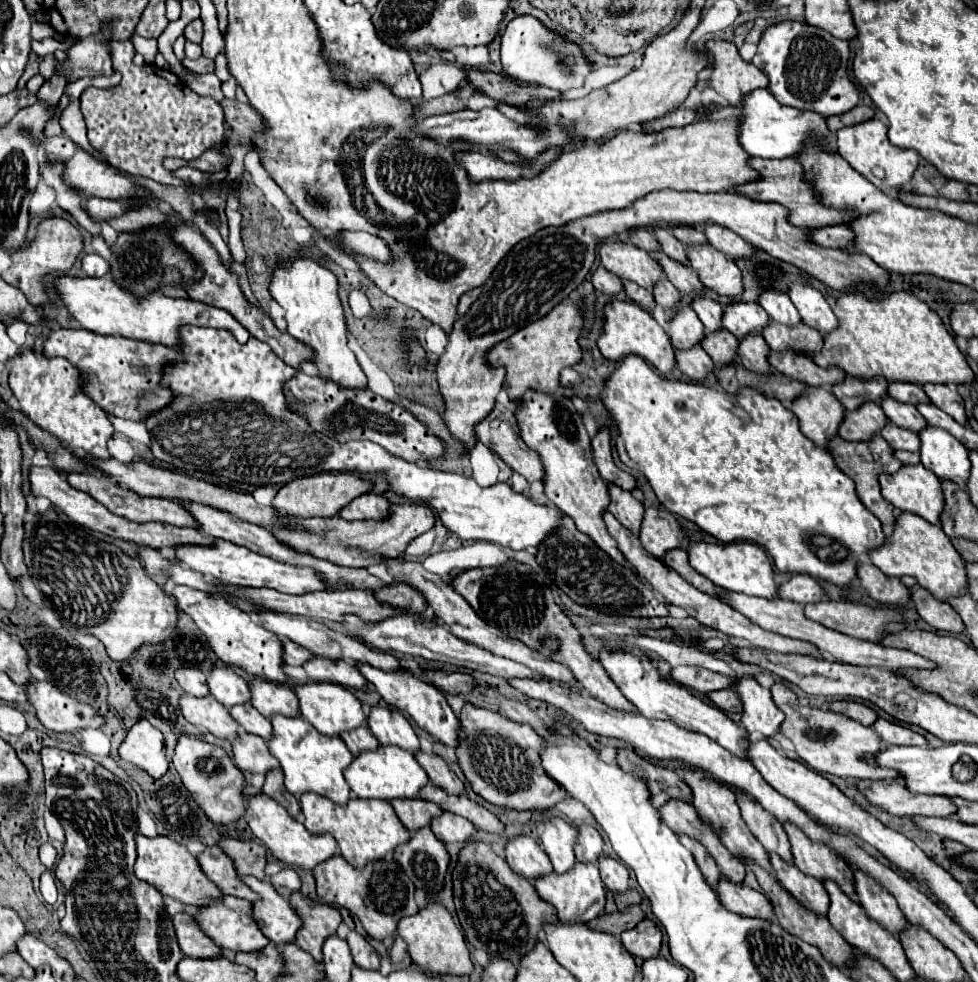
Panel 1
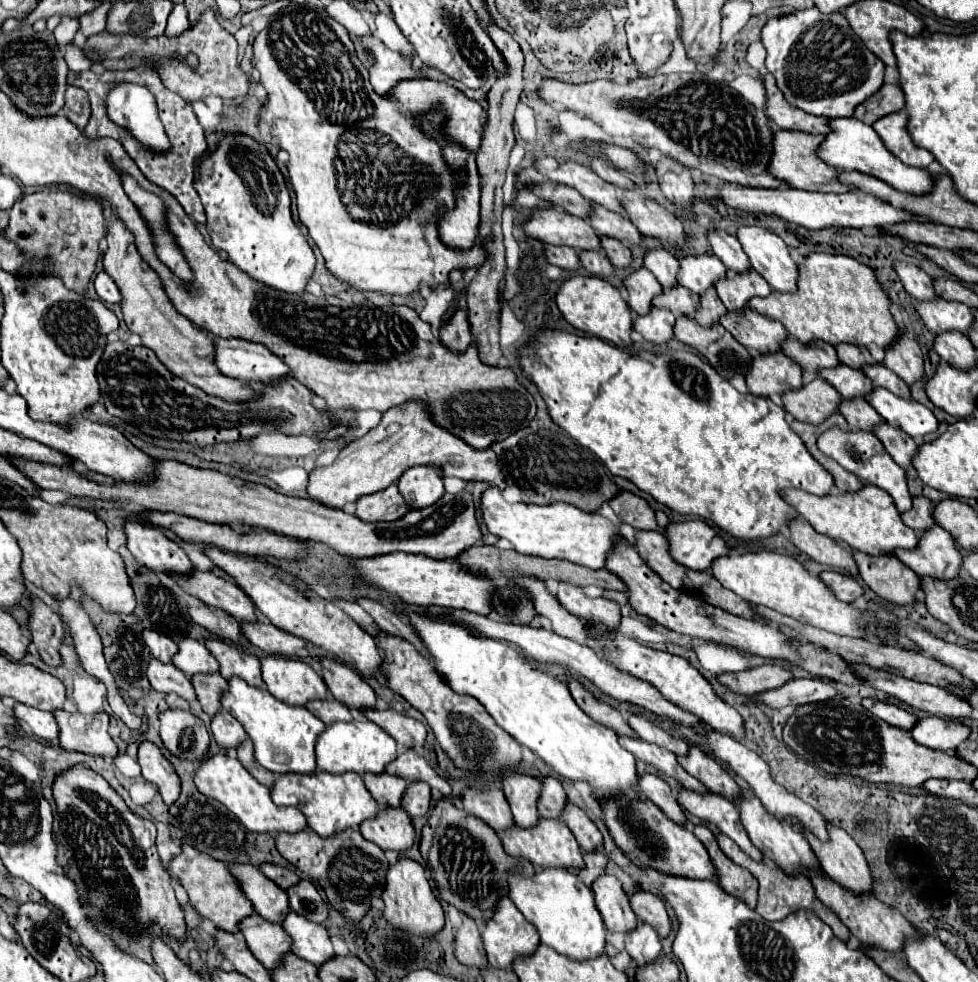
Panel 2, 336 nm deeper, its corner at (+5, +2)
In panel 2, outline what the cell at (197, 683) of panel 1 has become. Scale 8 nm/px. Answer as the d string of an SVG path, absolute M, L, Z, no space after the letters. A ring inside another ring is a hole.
M143 631L143 641L147 643L147 647L151 649L151 655L163 663L171 663L173 655L177 653L177 645L173 643L173 639L169 639L167 635L163 633L157 633L157 631Z

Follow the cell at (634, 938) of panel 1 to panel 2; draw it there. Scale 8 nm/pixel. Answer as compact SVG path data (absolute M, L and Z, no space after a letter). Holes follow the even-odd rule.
M601 875L591 885L595 893L597 909L603 917L603 923L613 933L627 933L637 927L639 919L631 911L629 897L625 895L621 881L611 875Z

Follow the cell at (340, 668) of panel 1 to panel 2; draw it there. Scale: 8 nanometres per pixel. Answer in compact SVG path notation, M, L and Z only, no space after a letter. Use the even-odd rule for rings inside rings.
M257 619L257 621L241 621L241 631L245 635L245 639L263 649L269 655L283 655L283 657L295 657L297 649L305 647L305 641L271 625L265 619Z

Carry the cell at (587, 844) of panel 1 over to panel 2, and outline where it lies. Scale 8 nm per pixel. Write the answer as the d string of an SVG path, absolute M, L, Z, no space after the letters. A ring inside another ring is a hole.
M545 777L541 781L541 795L539 795L539 803L537 803L539 817L547 817L547 819L559 817L565 803L567 803L567 795L565 795L561 783L555 777Z

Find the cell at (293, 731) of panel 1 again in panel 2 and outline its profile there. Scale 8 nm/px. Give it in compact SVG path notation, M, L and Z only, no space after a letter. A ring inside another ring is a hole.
M229 677L227 683L227 691L221 695L221 707L241 723L241 727L253 741L255 759L275 775L283 775L289 771L311 775L317 767L315 741L325 729L325 723L305 707L287 705L275 699L265 687L251 687L241 677Z

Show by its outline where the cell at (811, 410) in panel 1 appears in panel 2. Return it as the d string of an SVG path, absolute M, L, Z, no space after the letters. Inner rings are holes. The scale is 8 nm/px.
M781 351L753 357L751 371L747 371L745 381L749 393L755 393L759 397L767 397L773 393L781 395L803 385L801 367Z

